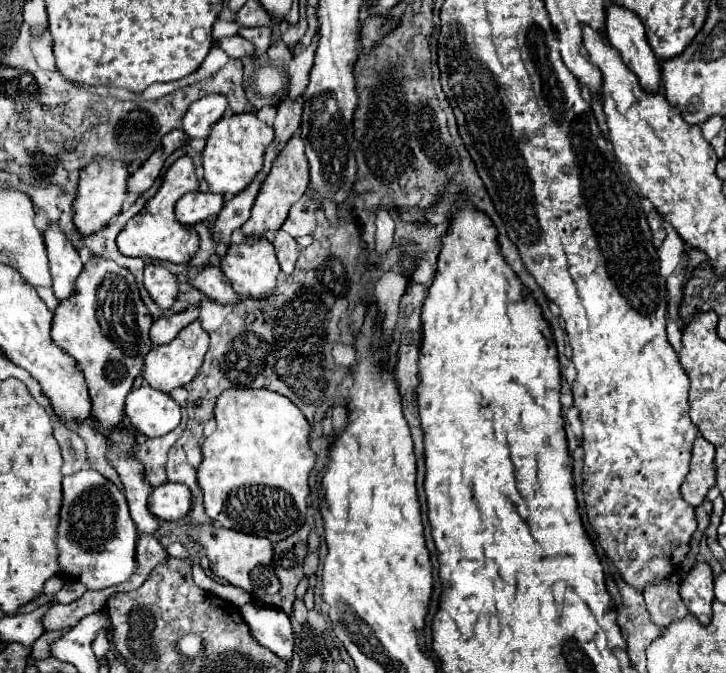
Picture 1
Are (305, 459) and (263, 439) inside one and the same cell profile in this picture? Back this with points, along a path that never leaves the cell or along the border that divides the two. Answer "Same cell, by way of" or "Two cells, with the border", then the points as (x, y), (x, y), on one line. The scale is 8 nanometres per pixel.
Same cell, by way of (285, 457)

